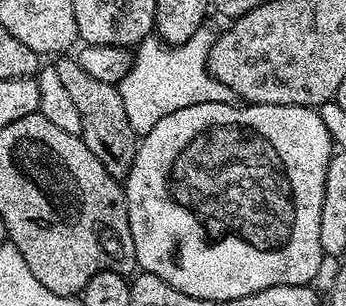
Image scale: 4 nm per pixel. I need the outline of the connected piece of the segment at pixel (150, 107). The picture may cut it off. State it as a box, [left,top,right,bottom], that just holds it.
[118,29,237,134]

